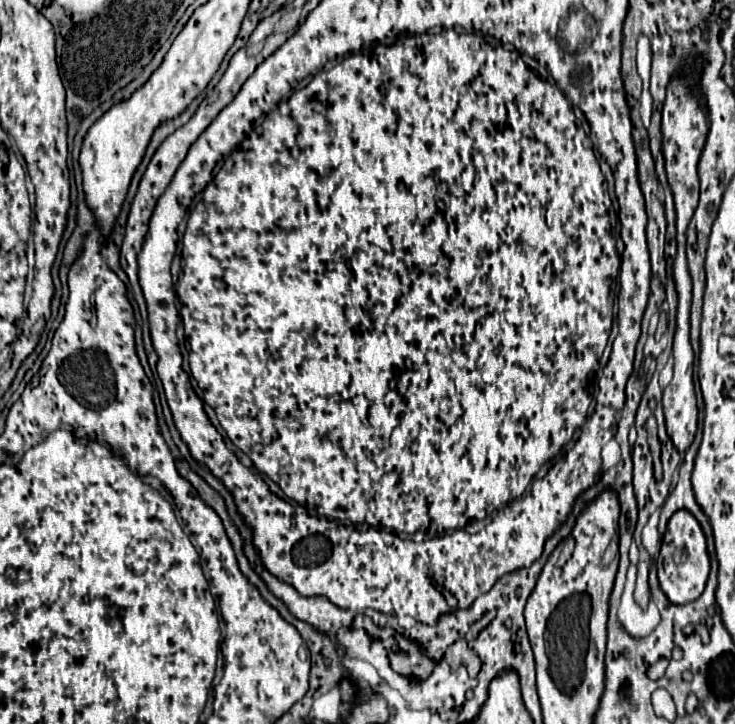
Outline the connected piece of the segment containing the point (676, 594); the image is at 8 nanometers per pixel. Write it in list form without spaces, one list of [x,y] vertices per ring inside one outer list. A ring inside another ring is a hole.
[[[687,510],[675,512],[673,518],[669,520],[667,532],[663,536],[661,554],[657,558],[657,574],[663,592],[673,604],[687,604],[703,594],[709,576],[709,554],[701,526]]]

